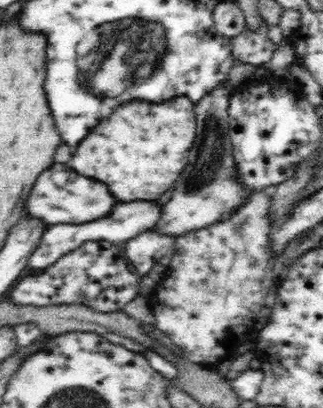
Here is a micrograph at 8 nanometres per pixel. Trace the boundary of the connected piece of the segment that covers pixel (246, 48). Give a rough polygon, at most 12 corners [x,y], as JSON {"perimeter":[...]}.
{"perimeter":[[262,19],[230,38],[234,60],[264,66],[276,44]]}

